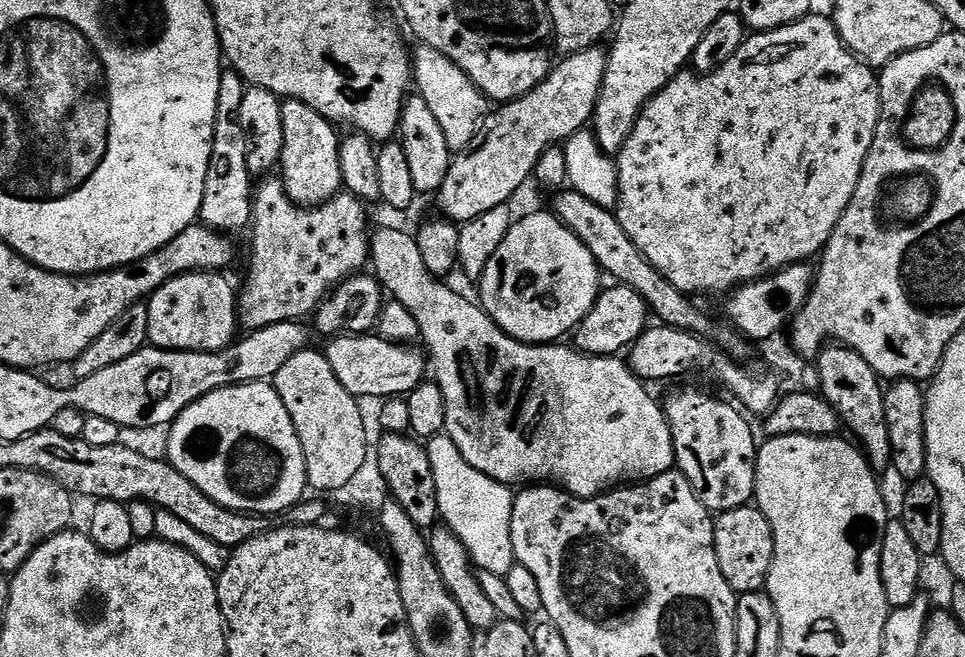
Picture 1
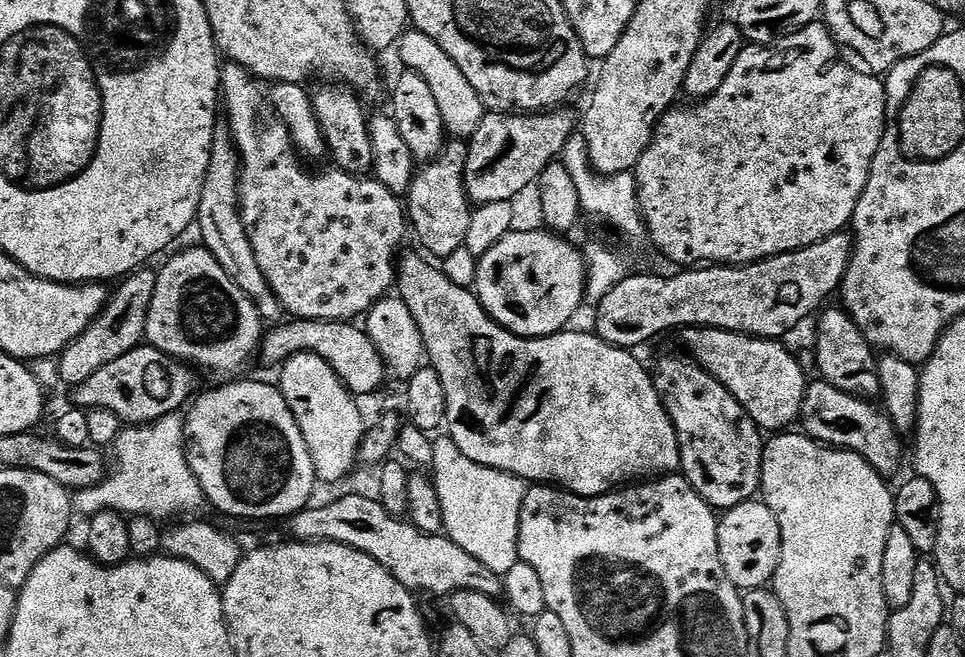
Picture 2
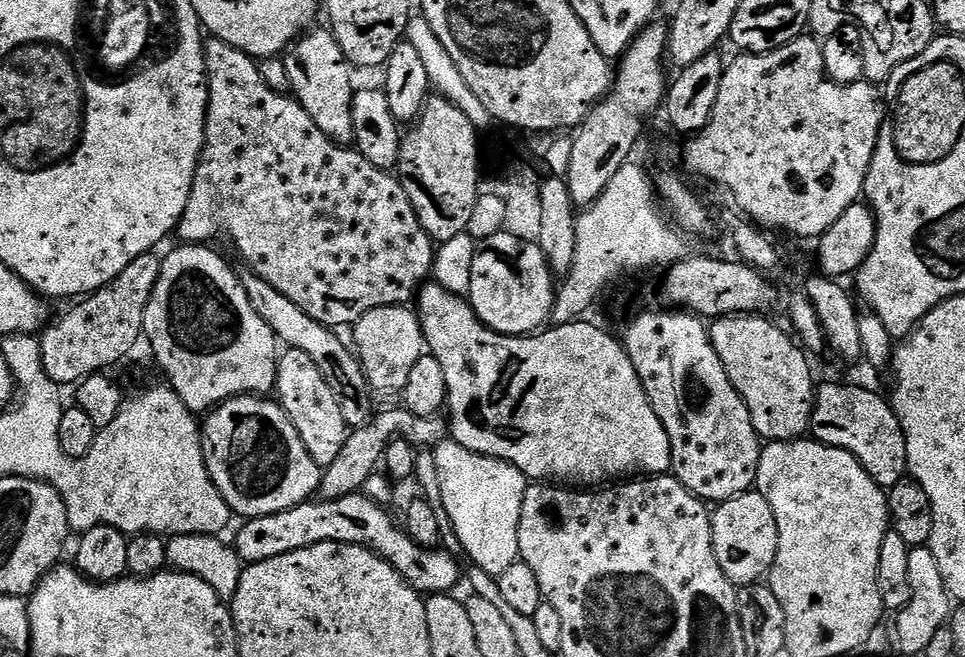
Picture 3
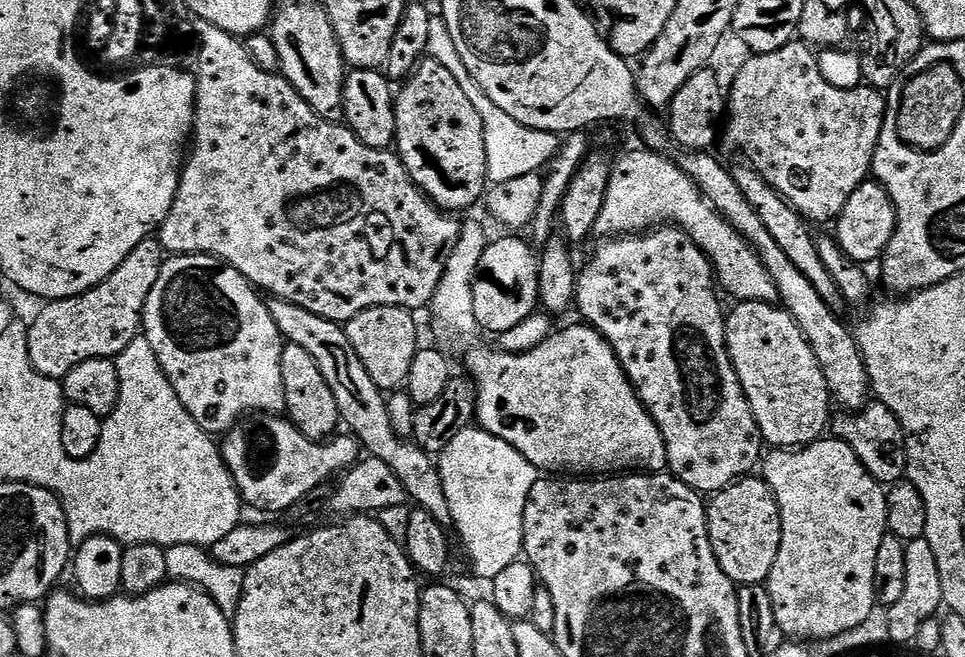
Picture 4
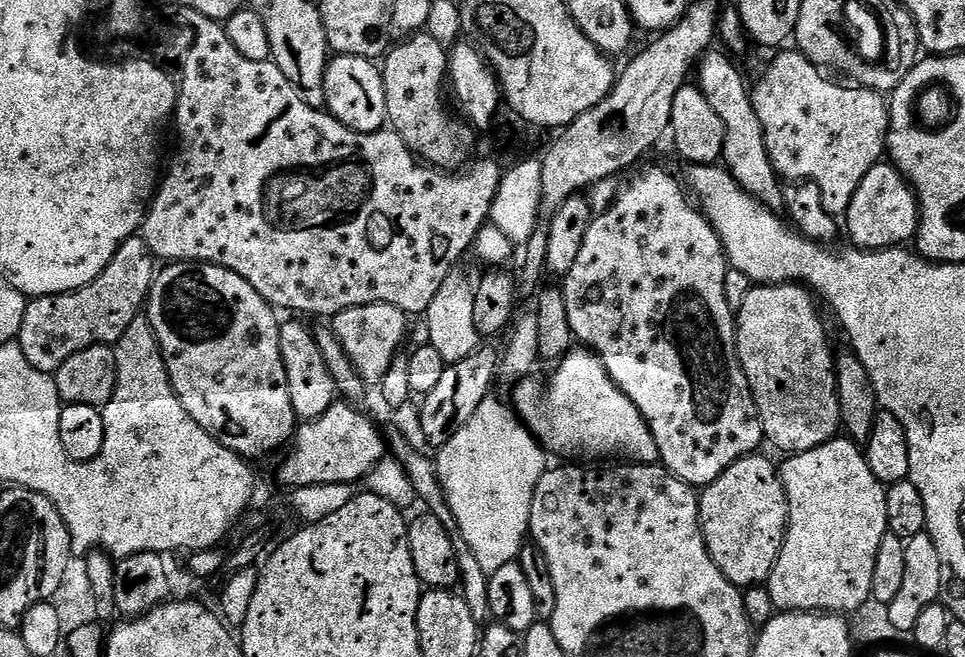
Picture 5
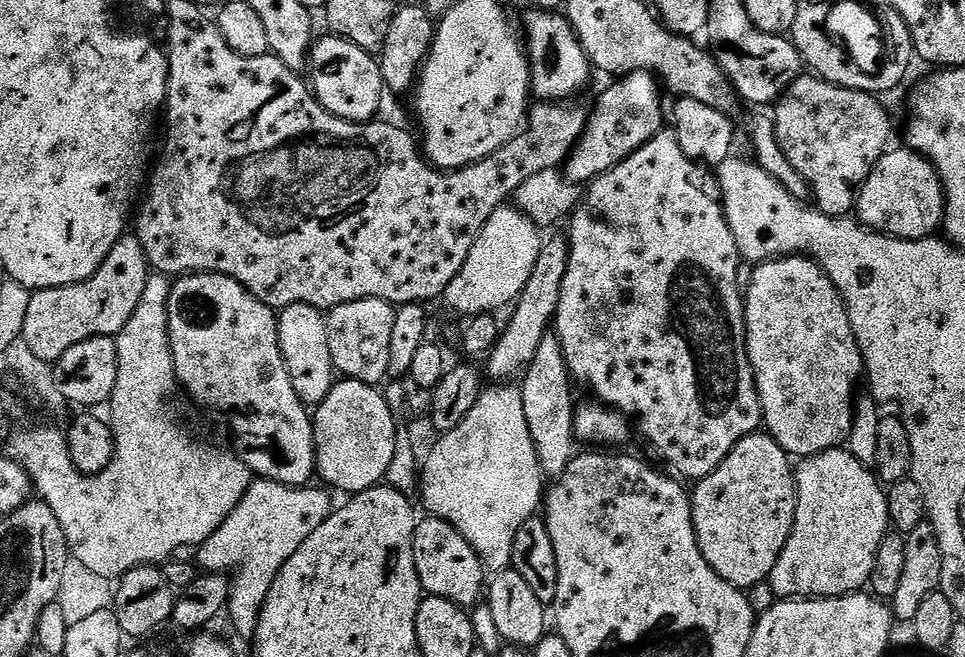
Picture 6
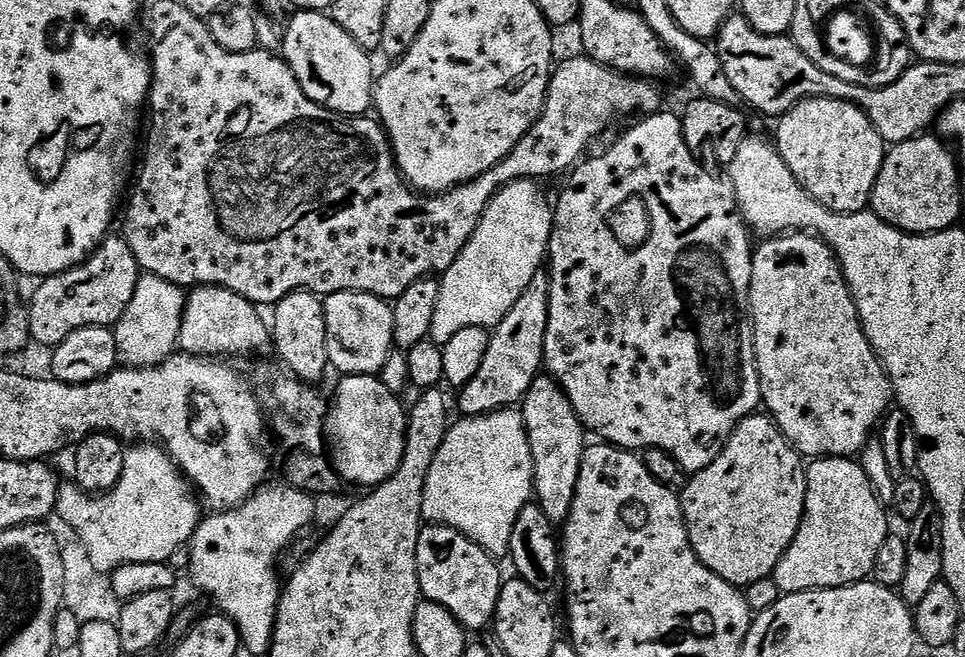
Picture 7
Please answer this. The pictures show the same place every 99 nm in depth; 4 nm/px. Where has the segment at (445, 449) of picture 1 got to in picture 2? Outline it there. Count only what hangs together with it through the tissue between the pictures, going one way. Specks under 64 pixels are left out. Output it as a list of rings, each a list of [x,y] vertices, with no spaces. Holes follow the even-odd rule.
[[[451,438],[443,439],[437,439],[434,443],[430,476],[442,506],[444,532],[458,546],[462,546],[466,554],[474,554],[482,566],[490,566],[490,570],[502,574],[520,559],[518,530],[525,481],[511,476],[509,472],[499,472],[466,458]]]

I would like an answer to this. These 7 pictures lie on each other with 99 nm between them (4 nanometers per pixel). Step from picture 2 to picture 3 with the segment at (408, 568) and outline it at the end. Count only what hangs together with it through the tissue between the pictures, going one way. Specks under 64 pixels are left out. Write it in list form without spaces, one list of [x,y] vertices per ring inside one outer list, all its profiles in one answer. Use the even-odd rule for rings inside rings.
[[[360,492],[350,493],[348,497],[338,498],[336,501],[322,501],[317,498],[309,499],[307,502],[299,504],[298,506],[294,506],[290,510],[282,510],[278,514],[266,514],[265,516],[254,516],[243,521],[244,524],[240,529],[236,532],[236,540],[234,539],[234,547],[236,552],[240,555],[240,559],[244,561],[245,565],[249,564],[257,564],[258,562],[266,562],[266,558],[278,558],[282,554],[290,554],[294,550],[302,550],[306,546],[318,546],[322,542],[338,542],[339,544],[361,544],[363,548],[368,548],[372,552],[377,552],[378,555],[384,561],[386,561],[390,566],[394,566],[394,570],[398,570],[398,574],[402,579],[410,585],[415,592],[421,594],[448,594],[453,591],[452,587],[455,586],[456,583],[460,580],[460,564],[455,560],[454,557],[451,556],[448,552],[443,552],[443,547],[437,546],[435,548],[423,548],[418,542],[414,540],[414,538],[408,536],[407,531],[399,523],[396,524],[392,521],[392,516],[388,513],[389,509],[385,507],[383,504],[379,504],[378,502],[374,502],[371,498],[366,494],[361,494]]]

